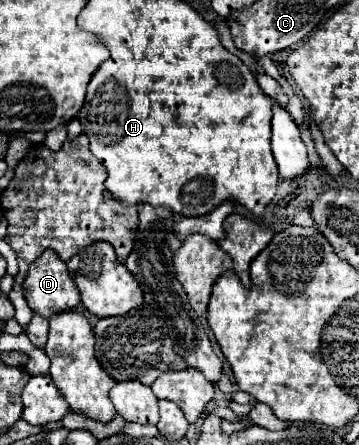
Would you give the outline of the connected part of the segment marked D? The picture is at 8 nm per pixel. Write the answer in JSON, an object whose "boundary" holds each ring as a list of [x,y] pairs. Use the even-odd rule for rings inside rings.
{"boundary":[[[44,251],[28,269],[26,281],[24,281],[24,297],[28,301],[28,307],[40,315],[40,317],[52,317],[52,313],[60,313],[64,309],[74,309],[80,303],[80,293],[66,269],[66,263],[60,261],[60,257],[52,251]]]}

